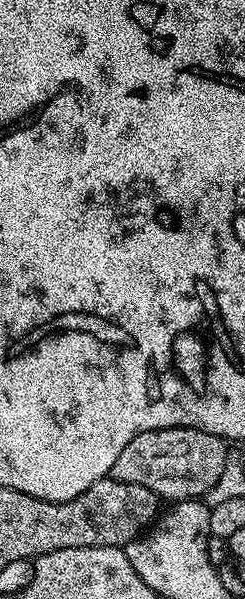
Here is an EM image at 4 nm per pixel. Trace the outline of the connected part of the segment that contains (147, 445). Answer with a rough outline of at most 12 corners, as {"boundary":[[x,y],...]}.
{"boundary":[[177,426],[136,436],[112,477],[171,503],[220,480],[227,443]]}

